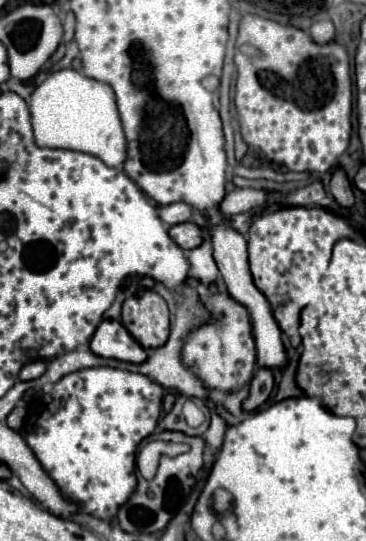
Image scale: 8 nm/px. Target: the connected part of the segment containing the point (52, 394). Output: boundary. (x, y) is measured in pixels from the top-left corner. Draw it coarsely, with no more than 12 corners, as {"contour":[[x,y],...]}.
{"contour":[[81,369],[29,405],[25,441],[81,511],[135,491],[163,387]]}

